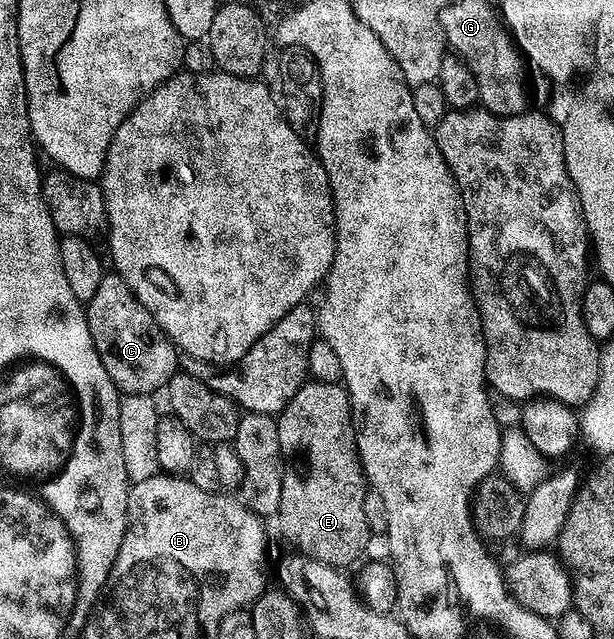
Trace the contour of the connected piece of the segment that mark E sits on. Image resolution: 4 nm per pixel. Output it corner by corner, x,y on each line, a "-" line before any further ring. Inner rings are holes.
310,379
301,385
300,390
287,402
285,409
276,417
277,429
279,430
279,446
281,447
281,458
283,461
283,494
279,494
279,510
275,517
276,523
281,523
281,532
294,544
298,553
315,558
319,562
331,565
332,568
342,570
348,569
348,564
353,564
364,557
367,538
371,535
367,526
367,514
363,514
363,498
367,491
365,471
361,469
361,459
357,453
357,430
353,426
353,407
349,405
349,391
345,389
344,383
321,382

